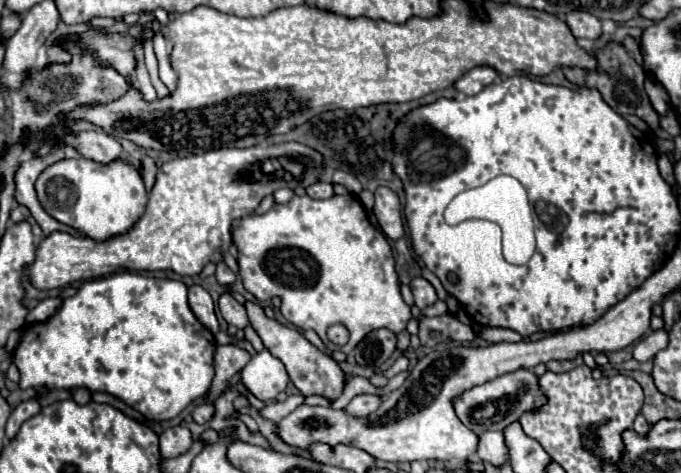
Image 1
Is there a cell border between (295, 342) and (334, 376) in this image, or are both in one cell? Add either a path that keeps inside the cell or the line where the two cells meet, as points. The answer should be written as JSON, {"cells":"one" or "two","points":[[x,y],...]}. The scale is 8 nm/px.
{"cells":"one","points":[[332,372]]}

